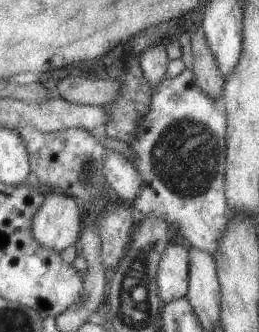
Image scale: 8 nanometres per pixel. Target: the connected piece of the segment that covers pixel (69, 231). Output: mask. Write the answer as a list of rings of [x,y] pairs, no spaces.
[[[44,190],[43,196],[41,207],[32,217],[33,239],[57,253],[77,245],[83,226],[82,208],[71,196],[55,190]]]

